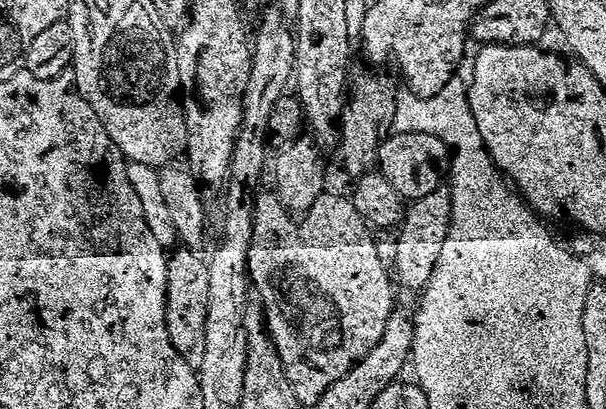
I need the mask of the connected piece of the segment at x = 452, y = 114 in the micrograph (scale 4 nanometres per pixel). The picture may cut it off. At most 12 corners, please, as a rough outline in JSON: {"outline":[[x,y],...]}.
{"outline":[[458,75],[434,96],[395,96],[391,130],[452,150],[486,145]]}

